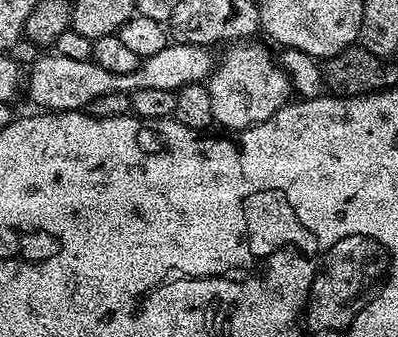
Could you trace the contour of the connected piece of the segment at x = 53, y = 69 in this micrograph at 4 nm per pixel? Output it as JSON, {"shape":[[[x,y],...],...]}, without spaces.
{"shape":[[[171,42],[164,49],[160,49],[160,53],[152,53],[152,57],[141,60],[138,70],[132,73],[108,73],[90,59],[72,61],[72,57],[46,53],[28,67],[30,99],[38,106],[35,108],[61,113],[89,108],[90,103],[96,97],[104,97],[104,93],[129,93],[136,89],[168,89],[177,92],[178,88],[184,85],[209,80],[216,66],[216,59],[210,54],[212,51],[209,47]]]}

